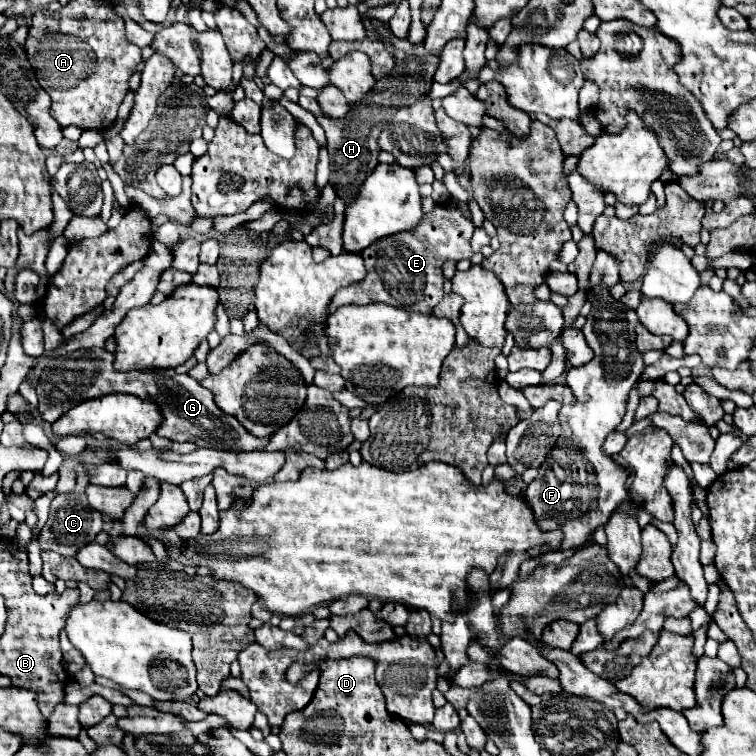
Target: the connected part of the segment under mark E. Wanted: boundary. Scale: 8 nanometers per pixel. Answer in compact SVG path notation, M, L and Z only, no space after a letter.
M448 200L448 204L434 206L430 214L424 214L420 224L414 230L406 230L400 234L392 234L388 238L380 238L362 250L362 258L366 264L366 278L348 288L338 290L330 304L330 312L344 304L390 304L394 308L404 308L408 312L432 314L432 308L442 300L442 264L446 260L462 260L472 256L470 238L474 234L474 226L470 218L462 216L458 210L458 200Z

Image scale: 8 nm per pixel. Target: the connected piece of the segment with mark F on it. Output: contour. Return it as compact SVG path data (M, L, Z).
M604 288L592 290L588 294L588 300L592 302L592 312L588 314L588 320L586 320L586 326L582 328L582 332L588 340L588 346L592 346L592 350L594 350L594 360L588 362L588 366L568 370L566 380L576 396L576 404L562 406L562 410L560 410L562 434L556 440L556 446L552 446L552 450L548 452L542 466L538 468L538 476L526 490L526 500L530 502L530 506L534 510L534 518L536 518L538 526L542 530L562 528L562 532L564 532L562 550L586 546L590 536L594 534L594 530L600 526L606 526L606 522L610 520L614 510L628 498L628 490L624 484L626 484L626 478L630 476L630 470L616 464L604 452L602 444L604 444L606 436L612 434L616 430L616 426L622 422L624 412L626 412L626 396L632 390L632 386L636 384L636 380L644 368L642 356L636 350L636 342L634 342L634 338L636 338L634 328L640 324L636 318L636 312L632 308L626 308L620 300L614 300L610 296L610 292Z

